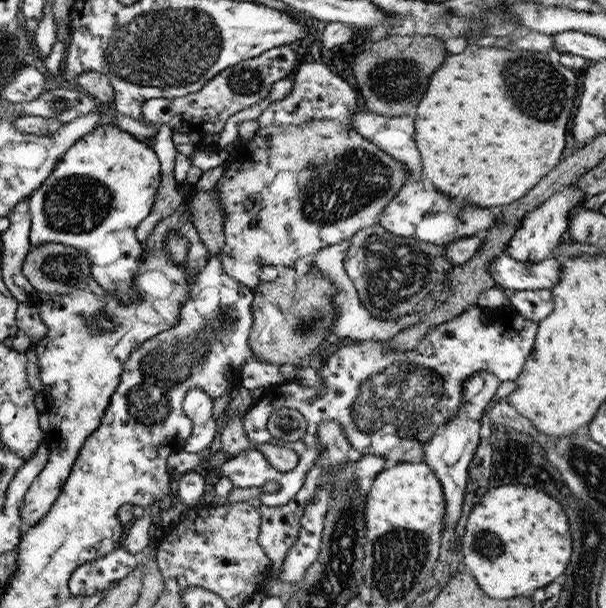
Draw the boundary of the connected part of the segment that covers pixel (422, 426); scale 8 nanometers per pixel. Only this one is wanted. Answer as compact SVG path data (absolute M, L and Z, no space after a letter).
M479 305L468 308L457 317L440 323L435 327L429 327L429 331L421 338L421 341L409 351L394 350L388 348L382 342L360 340L345 342L337 351L331 353L321 363L318 363L318 373L322 377L324 390L318 390L311 386L301 386L294 382L275 384L264 388L264 399L257 402L243 417L243 429L249 442L256 445L271 443L279 446L266 429L270 414L281 408L296 409L301 412L309 425L303 439L289 443L289 451L298 453L298 465L289 472L279 472L269 465L269 461L255 447L249 451L242 451L232 457L230 463L221 466L223 476L227 477L235 487L263 487L269 481L279 484L279 489L274 493L261 492L259 499L263 505L277 507L285 505L305 484L307 473L318 461L319 441L317 441L317 428L327 420L341 423L341 430L347 438L351 448L356 449L363 456L372 453L385 459L385 469L393 468L402 462L412 462L424 454L423 443L435 434L437 428L447 424L459 410L459 393L465 391L465 382L477 372L493 372L502 382L516 381L522 372L526 359L533 349L538 323L529 321L518 314L511 305L505 309L490 309Z

